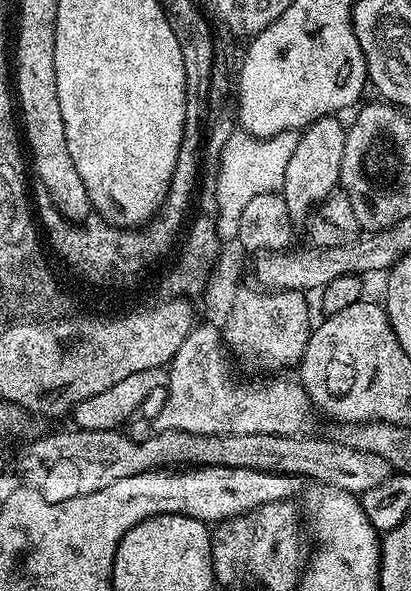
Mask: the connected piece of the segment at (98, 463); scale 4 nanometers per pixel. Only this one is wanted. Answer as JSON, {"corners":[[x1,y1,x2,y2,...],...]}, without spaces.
{"corners":[[76,428,72,432,52,432,33,444,28,444,20,452,16,464,20,467,20,476,27,487,34,489,42,498,50,502,62,502,66,498,74,498,82,494,94,494,110,482,118,482,118,478,130,478,130,474,142,474,153,470,164,470,169,466,226,466,227,468,253,468,263,472,285,472,288,476,303,476,316,482,332,484,347,492,357,494,370,490,370,486,378,486,378,482,386,482,386,478,394,475,394,469,386,458,378,458,378,454,370,454,366,450,354,450,345,444,338,444,331,438,319,440,316,434,303,436,275,436,274,434,242,434,241,436,199,436,189,432,153,431,153,436,145,440,131,440,123,436,123,431,86,430]]}

